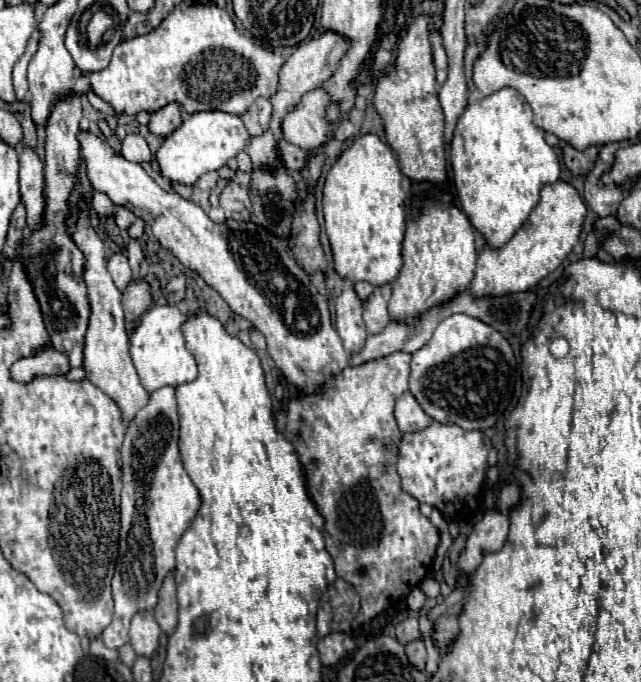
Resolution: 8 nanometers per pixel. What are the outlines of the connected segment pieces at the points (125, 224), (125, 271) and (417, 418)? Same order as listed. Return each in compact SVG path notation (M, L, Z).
M116 207L115 222L120 229L128 230L130 226L136 221L137 217L128 209L123 207Z
M113 254L109 260L107 260L107 270L115 282L115 286L125 292L127 284L131 282L131 268L129 268L129 262L127 262L127 256L125 254Z
M403 392L395 402L395 420L401 432L415 432L427 428L431 418L427 418L427 414L415 402L411 392Z

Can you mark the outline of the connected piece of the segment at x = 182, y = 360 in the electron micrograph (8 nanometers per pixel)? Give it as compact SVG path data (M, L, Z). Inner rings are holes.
M165 304L147 310L141 322L135 326L135 332L131 334L131 358L147 392L163 386L179 386L197 378L195 360L185 348L185 338L181 332L181 326L187 322L187 318L189 316L183 314L177 306Z

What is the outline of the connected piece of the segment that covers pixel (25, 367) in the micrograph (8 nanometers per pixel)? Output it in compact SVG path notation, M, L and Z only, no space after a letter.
M45 348L35 352L33 356L27 358L19 358L13 366L11 366L11 378L15 382L31 382L39 376L59 376L59 374L67 374L69 370L69 362L65 354L59 354L53 348Z

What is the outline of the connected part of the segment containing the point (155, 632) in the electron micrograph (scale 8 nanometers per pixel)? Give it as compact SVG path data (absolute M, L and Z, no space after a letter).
M139 610L133 620L131 620L131 628L129 628L129 638L131 638L131 646L139 656L153 656L159 644L159 634L161 628L153 618L153 612L149 610Z

